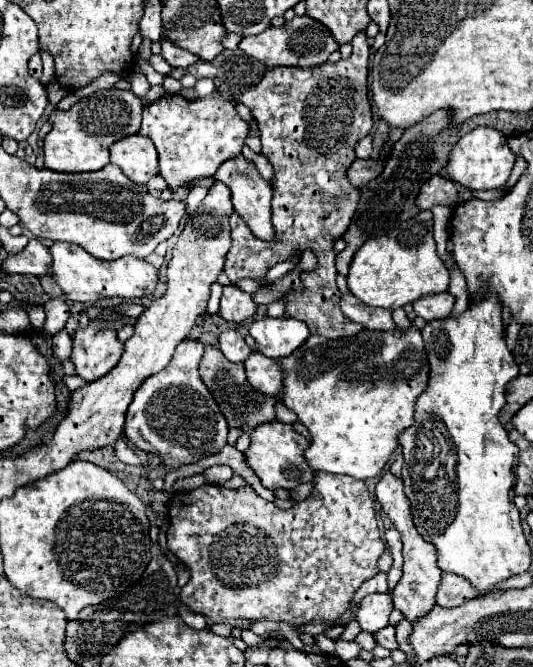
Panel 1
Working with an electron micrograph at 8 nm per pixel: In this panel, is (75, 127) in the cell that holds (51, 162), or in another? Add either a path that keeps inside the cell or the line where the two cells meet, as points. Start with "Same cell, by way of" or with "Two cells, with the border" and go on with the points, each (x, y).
Same cell, by way of (73, 156)

